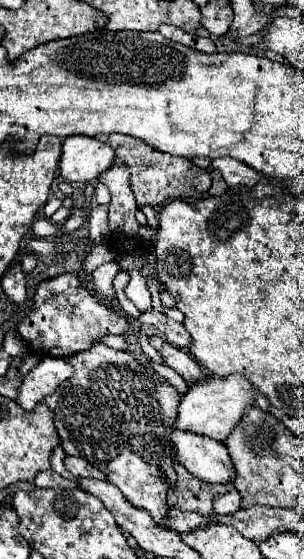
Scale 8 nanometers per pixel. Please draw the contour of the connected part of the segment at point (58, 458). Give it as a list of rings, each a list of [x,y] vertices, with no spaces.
[[[61,445],[57,446],[52,453],[51,456],[51,468],[61,475],[62,477],[68,480],[74,480],[74,482],[78,482],[77,477],[68,472],[64,466],[64,458],[66,457],[66,453],[64,452]]]

